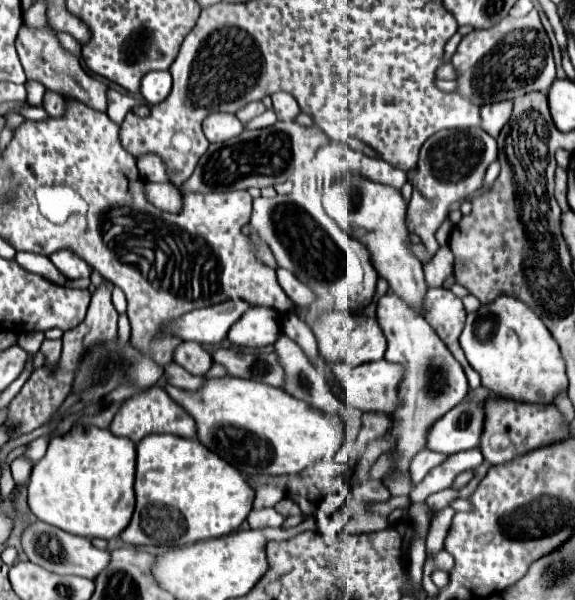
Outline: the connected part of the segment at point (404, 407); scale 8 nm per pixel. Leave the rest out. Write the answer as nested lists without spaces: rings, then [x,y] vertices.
[[[390,293],[378,301],[376,319],[388,339],[384,359],[404,367],[404,375],[398,385],[400,403],[390,413],[390,417],[394,417],[394,427],[388,435],[394,439],[394,445],[386,451],[396,457],[392,471],[382,479],[382,483],[392,495],[408,495],[412,489],[410,463],[414,455],[426,449],[426,435],[436,419],[468,397],[468,379],[462,365],[454,359],[454,355],[450,355],[450,349],[442,343],[442,339],[438,339],[438,333],[430,327],[430,323],[426,323],[426,319],[398,295]]]

